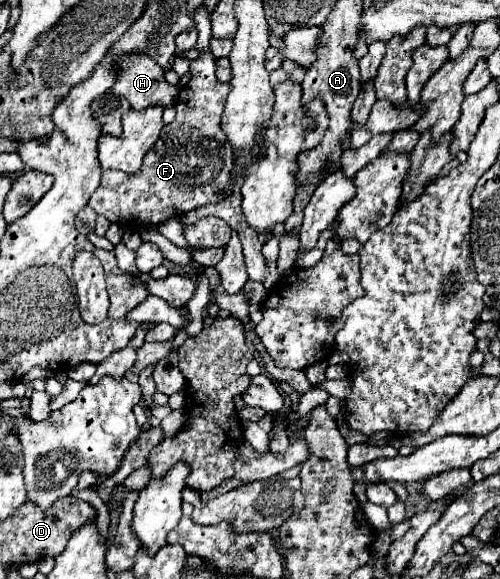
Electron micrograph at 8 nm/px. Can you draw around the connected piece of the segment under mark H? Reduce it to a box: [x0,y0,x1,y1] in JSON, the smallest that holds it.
[111,55,177,111]

